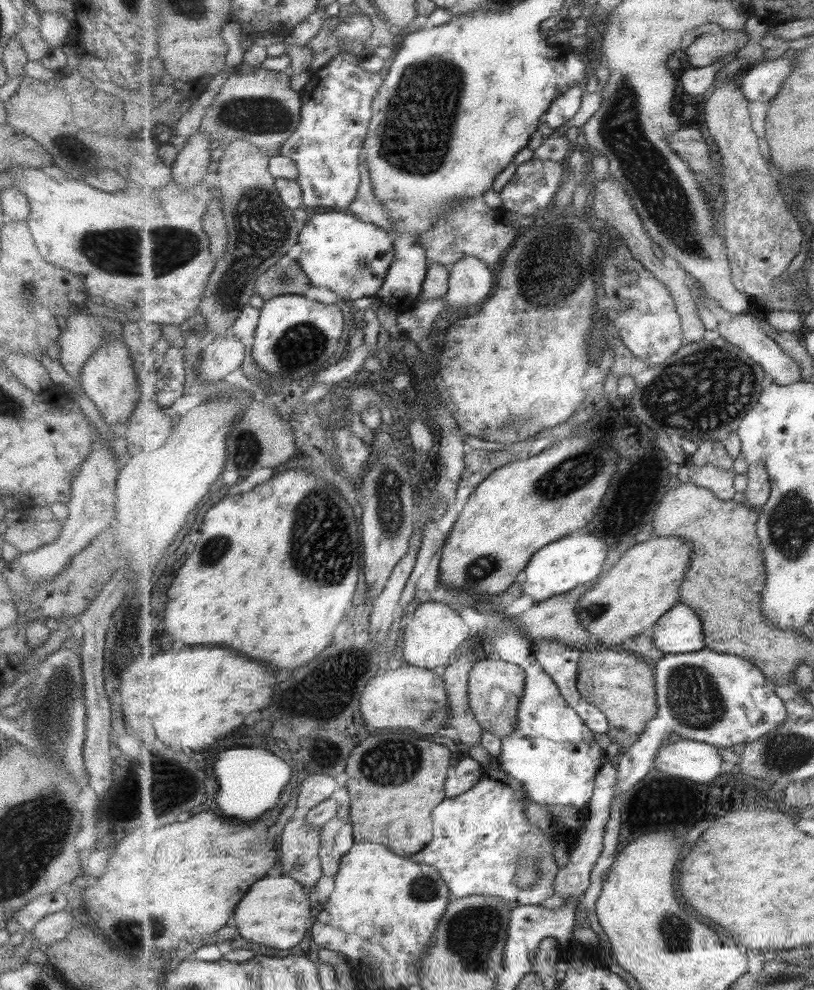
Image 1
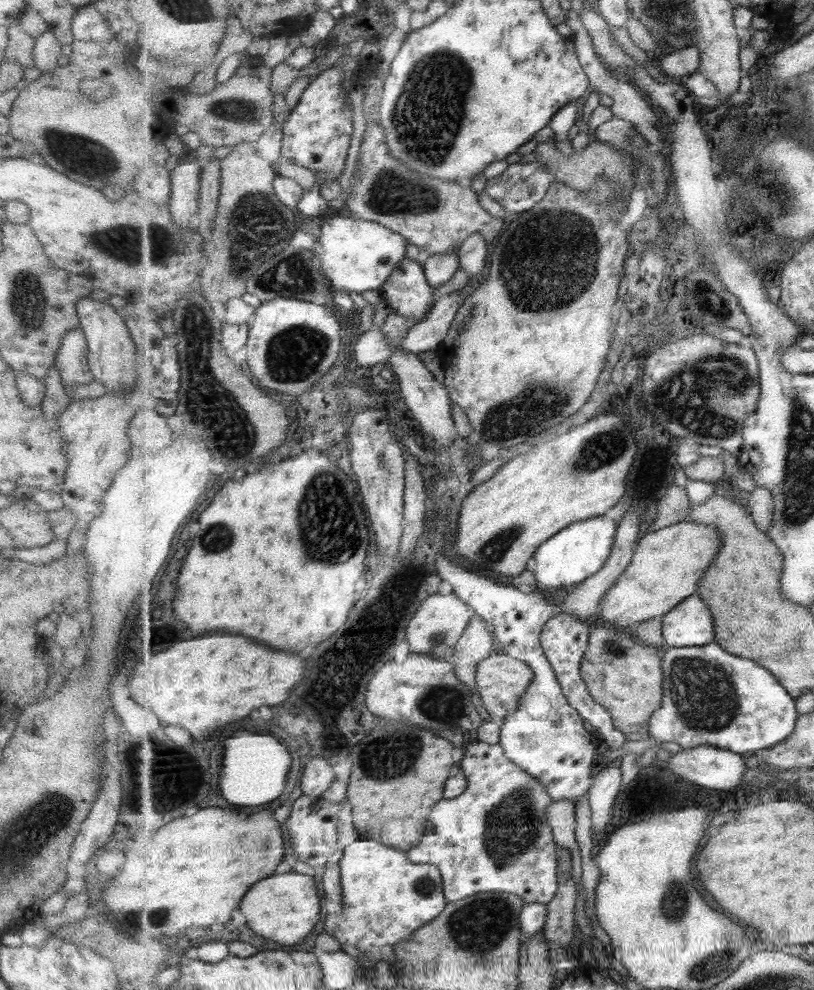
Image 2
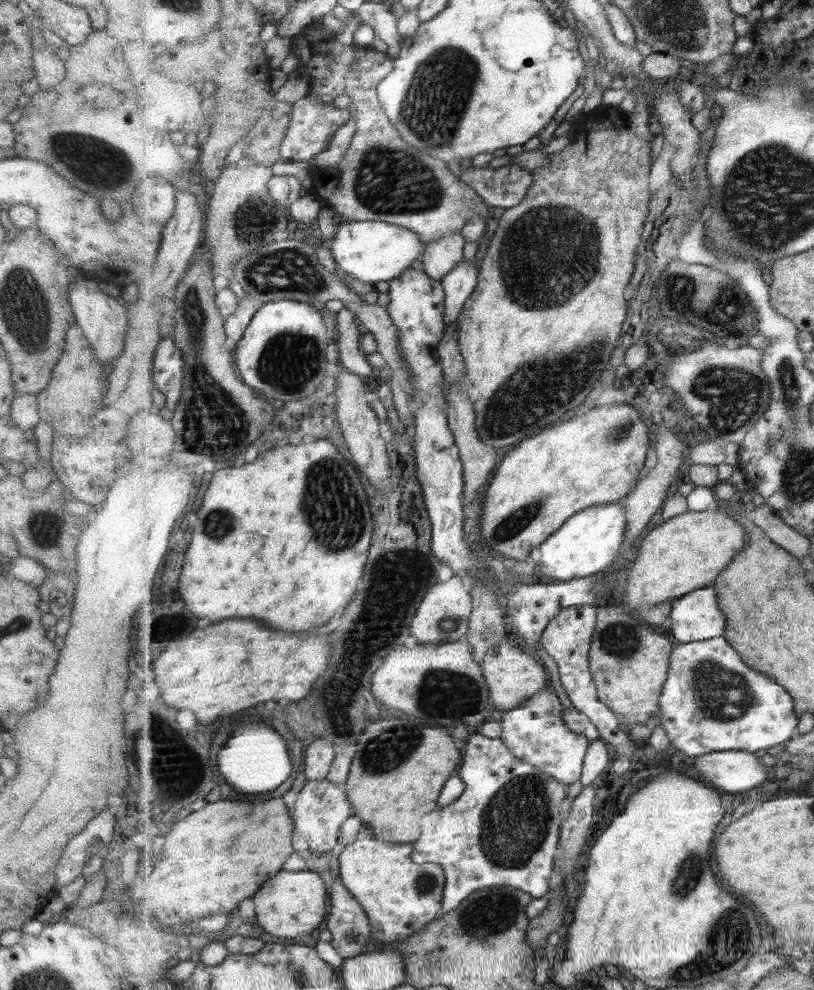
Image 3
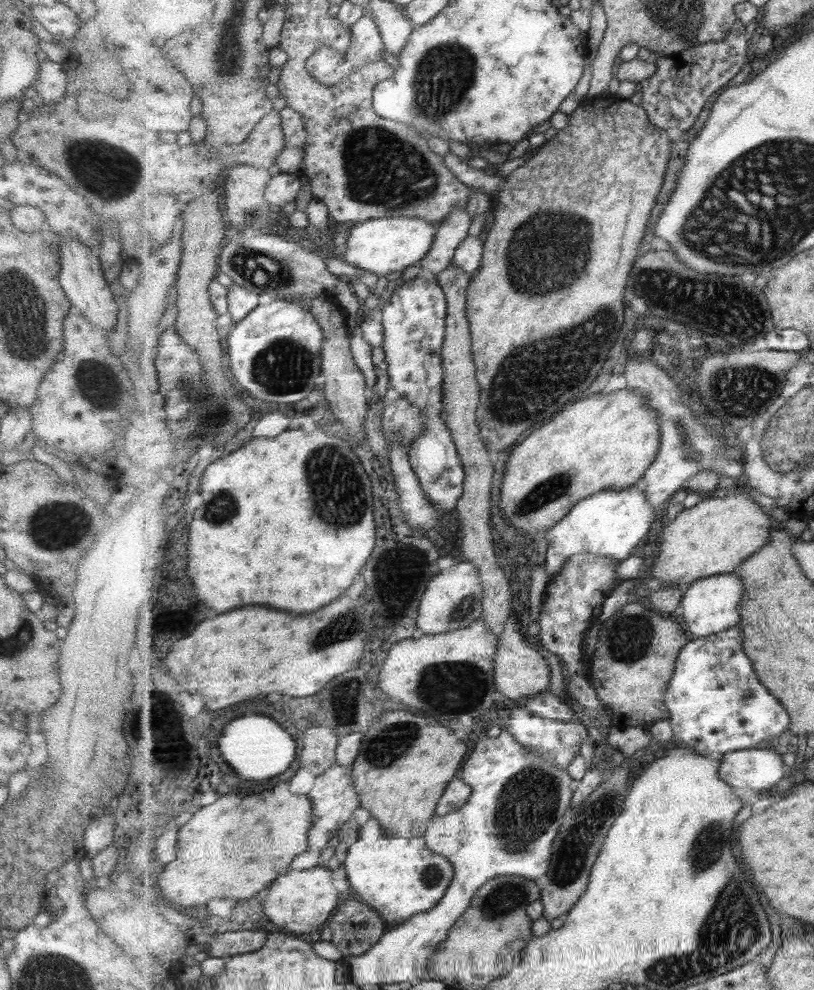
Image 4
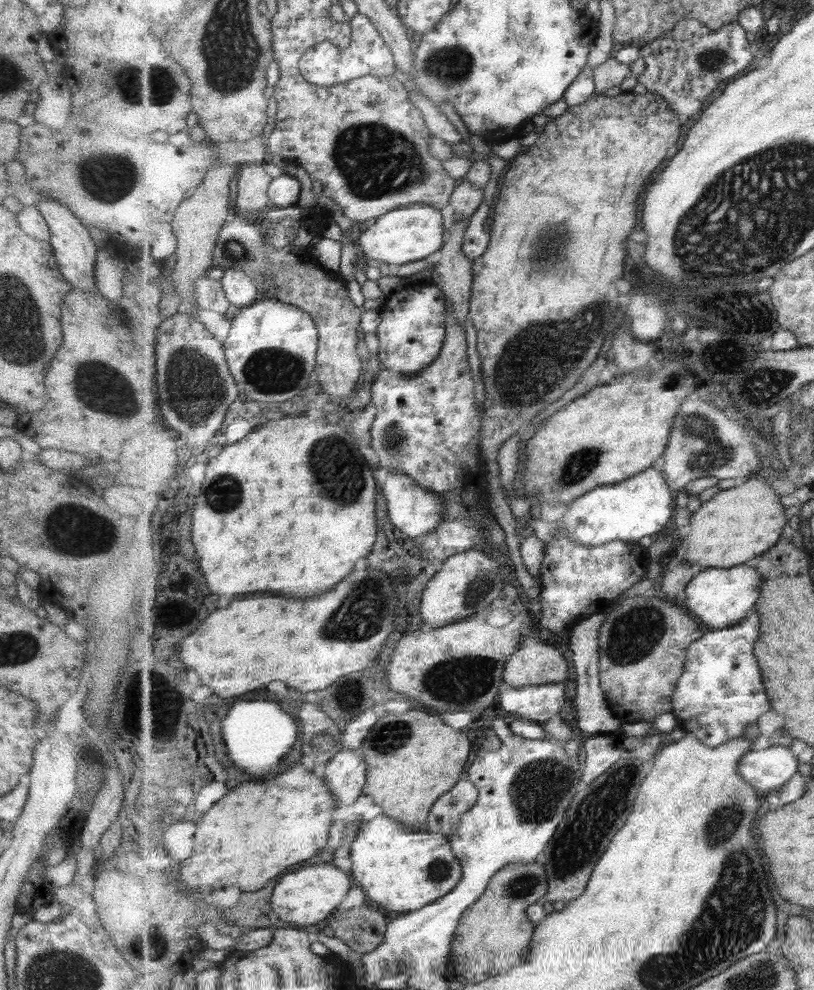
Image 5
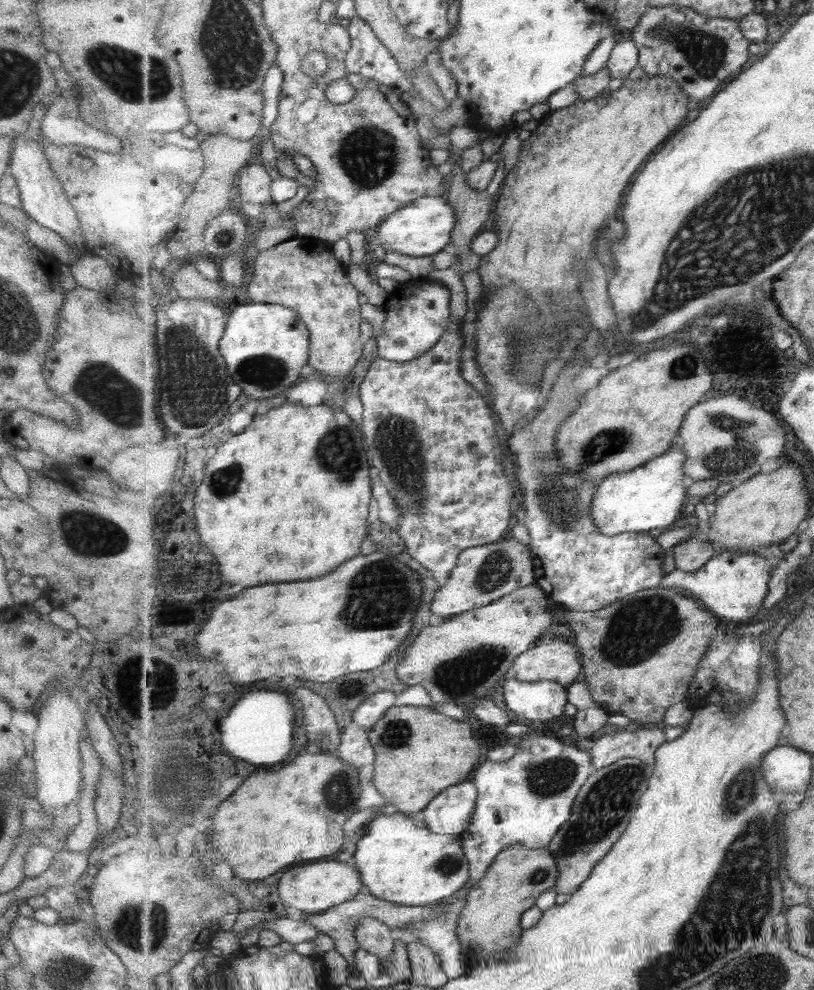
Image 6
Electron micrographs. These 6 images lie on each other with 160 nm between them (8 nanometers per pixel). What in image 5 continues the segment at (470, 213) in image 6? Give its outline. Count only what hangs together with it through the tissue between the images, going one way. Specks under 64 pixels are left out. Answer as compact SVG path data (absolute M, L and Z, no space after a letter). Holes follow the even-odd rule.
M470 220L469 222L459 221L458 223L452 223L447 231L447 242L437 256L438 263L430 272L432 282L441 288L449 302L453 304L453 316L462 327L470 319L470 302L474 285L474 260L465 256L465 252L463 252L463 239L465 239L469 227Z

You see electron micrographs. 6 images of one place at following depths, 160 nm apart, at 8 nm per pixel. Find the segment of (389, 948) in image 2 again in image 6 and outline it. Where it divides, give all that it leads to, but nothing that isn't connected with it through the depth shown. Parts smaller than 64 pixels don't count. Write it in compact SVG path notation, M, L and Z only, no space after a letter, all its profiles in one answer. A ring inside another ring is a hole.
M399 811L392 815L379 815L368 826L369 834L357 844L359 850L355 858L356 867L362 872L363 884L371 890L371 895L396 905L416 907L444 904L463 892L463 886L470 879L471 864L461 835L434 833L422 815L412 816Z

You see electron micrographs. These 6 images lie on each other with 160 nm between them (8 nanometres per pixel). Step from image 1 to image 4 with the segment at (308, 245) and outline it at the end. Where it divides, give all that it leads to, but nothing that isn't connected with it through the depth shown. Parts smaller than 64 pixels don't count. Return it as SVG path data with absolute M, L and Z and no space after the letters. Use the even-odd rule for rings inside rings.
M393 216L376 218L356 223L347 236L343 260L364 272L378 276L387 276L392 272L402 273L415 262L422 262L431 253L438 233L436 223L418 216Z

